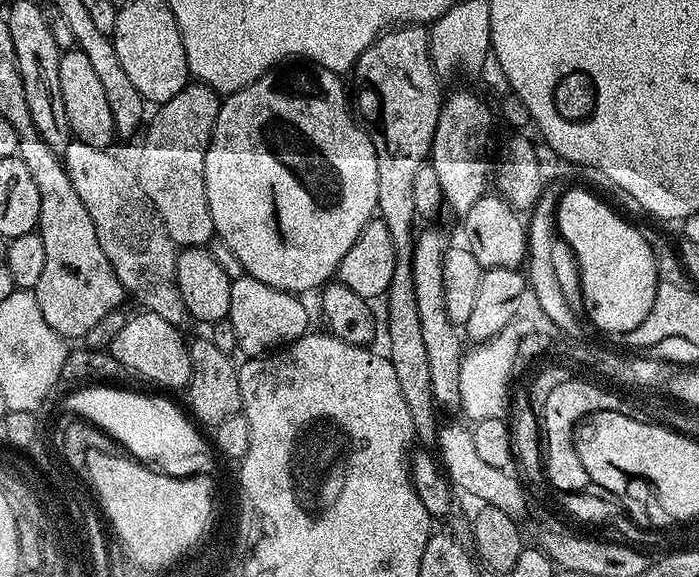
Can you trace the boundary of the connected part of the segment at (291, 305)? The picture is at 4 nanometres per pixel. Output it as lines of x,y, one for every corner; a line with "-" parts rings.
243,275
232,281
230,286
230,310
226,319
234,326
234,334
238,338
238,349
245,357
262,356
266,352
279,350
286,344
292,344
299,336
309,331
308,308
299,295
283,292
274,286
266,286
266,282
258,282
258,278

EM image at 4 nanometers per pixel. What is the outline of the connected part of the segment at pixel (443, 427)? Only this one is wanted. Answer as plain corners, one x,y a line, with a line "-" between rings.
441,423
439,425
436,444
438,449
440,448
438,460
443,467
445,476
448,477
457,493
465,492
466,495
481,500
479,502
481,505
497,508
514,518
520,518
529,504
523,483
516,476
512,477
511,471
498,466
489,466
486,462
482,462
478,450
474,446
472,429
467,423
464,424

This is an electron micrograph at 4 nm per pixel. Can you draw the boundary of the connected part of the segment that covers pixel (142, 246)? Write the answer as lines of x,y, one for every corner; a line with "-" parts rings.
75,138
70,140
62,153
67,177
70,178
71,186
77,191
78,198
81,199
87,213
90,214
98,244
125,291
131,297
133,295
147,311
158,314
160,318
165,318
166,322
176,327
183,327
189,315
176,282
178,246
168,235
161,216
154,210
153,203
142,190
135,169
110,153
111,151
107,149
92,147

